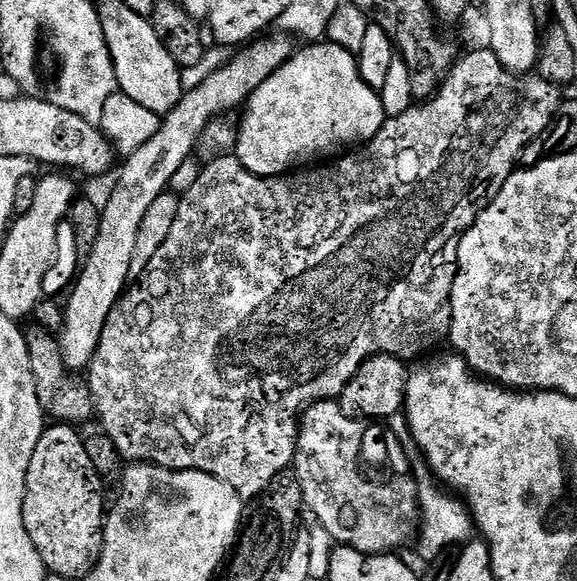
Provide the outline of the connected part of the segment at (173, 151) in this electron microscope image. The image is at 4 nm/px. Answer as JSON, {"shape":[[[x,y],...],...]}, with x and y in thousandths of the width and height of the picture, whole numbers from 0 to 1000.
{"shape":[[[478,55],[473,65],[463,65],[451,69],[459,69],[459,72],[445,71],[428,83],[411,88],[411,95],[407,91],[397,98],[393,110],[378,117],[378,124],[366,126],[341,151],[321,155],[312,177],[291,196],[282,198],[274,227],[267,234],[260,234],[260,241],[253,241],[253,248],[246,248],[246,255],[239,255],[239,262],[224,265],[213,274],[215,287],[208,293],[208,308],[203,310],[201,322],[196,324],[194,336],[187,341],[187,349],[179,349],[173,365],[170,413],[158,418],[154,430],[159,432],[154,434],[153,446],[146,451],[146,466],[140,468],[139,480],[133,482],[132,494],[127,496],[118,520],[114,518],[111,558],[102,570],[101,587],[104,606],[111,611],[111,627],[120,639],[139,640],[159,627],[159,614],[166,611],[166,601],[177,578],[177,565],[184,565],[184,551],[191,544],[191,537],[208,518],[231,477],[225,468],[225,454],[232,448],[232,425],[239,422],[239,399],[246,392],[246,379],[253,379],[253,365],[260,365],[260,351],[267,351],[267,344],[274,344],[274,337],[281,337],[296,322],[291,318],[296,317],[298,305],[310,293],[314,298],[321,291],[322,281],[345,253],[347,236],[354,231],[362,212],[371,203],[393,194],[392,189],[402,189],[409,184],[414,188],[423,177],[428,177],[438,157],[451,150],[463,134],[475,131],[475,124],[482,124],[482,117],[489,117],[489,110],[497,100],[506,98],[510,77],[506,79],[508,67],[501,60]]]}

